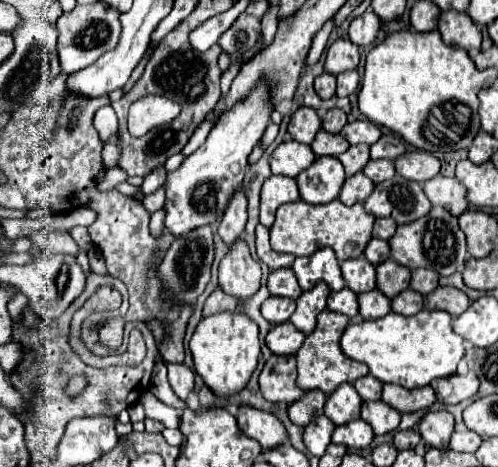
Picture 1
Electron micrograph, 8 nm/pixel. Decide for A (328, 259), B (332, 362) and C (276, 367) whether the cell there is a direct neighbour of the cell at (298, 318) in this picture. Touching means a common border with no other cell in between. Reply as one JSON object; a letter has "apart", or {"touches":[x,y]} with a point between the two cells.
{"A":{"touches":[317,283]},"B":{"touches":[316,322]},"C":"apart"}

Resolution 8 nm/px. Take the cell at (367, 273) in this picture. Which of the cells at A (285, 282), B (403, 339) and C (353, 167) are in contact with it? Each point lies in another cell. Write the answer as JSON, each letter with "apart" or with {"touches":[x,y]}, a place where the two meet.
{"A":"apart","B":"apart","C":"apart"}

